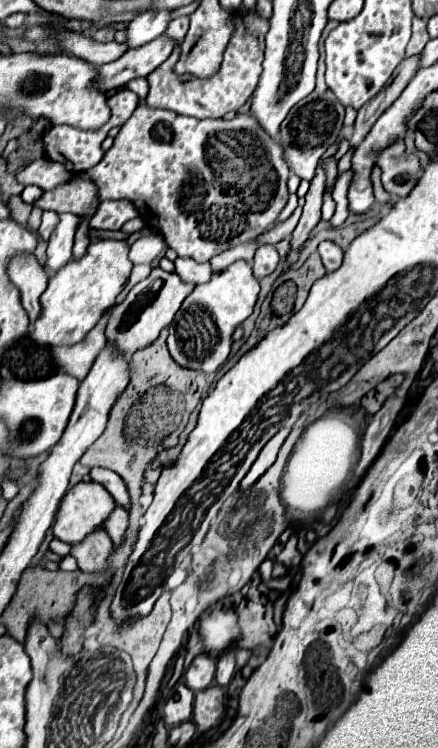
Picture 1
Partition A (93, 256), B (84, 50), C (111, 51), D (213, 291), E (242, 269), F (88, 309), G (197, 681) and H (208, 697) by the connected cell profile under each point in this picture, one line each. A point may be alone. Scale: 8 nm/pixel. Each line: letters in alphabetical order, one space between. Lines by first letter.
A F
B C
D E
G
H

